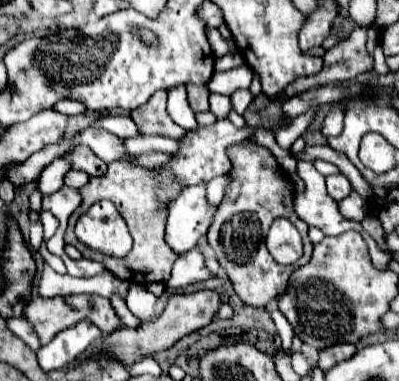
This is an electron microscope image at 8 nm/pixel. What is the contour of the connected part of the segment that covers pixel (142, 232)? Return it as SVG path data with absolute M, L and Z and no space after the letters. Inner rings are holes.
M111 162L109 170L107 170L107 176L91 178L89 184L83 186L81 196L83 196L83 202L73 212L73 216L69 220L69 228L65 232L65 242L67 244L73 244L77 250L81 250L81 254L85 258L99 260L109 272L113 272L121 280L127 278L127 280L131 280L135 284L149 284L149 282L165 282L169 278L173 260L177 256L167 248L167 244L163 240L163 220L167 216L157 216L155 218L157 200L155 200L155 192L151 192L151 180L147 180L147 170L137 170L137 168L131 168L131 166L123 164L123 162ZM97 200L111 200L115 204L115 208L119 210L121 218L127 222L127 226L131 230L133 248L131 248L131 252L125 258L109 258L107 254L95 252L91 248L87 248L83 242L79 242L75 232L73 232L73 226L75 226L77 218L83 212L87 212L91 208L91 204L95 204Z

